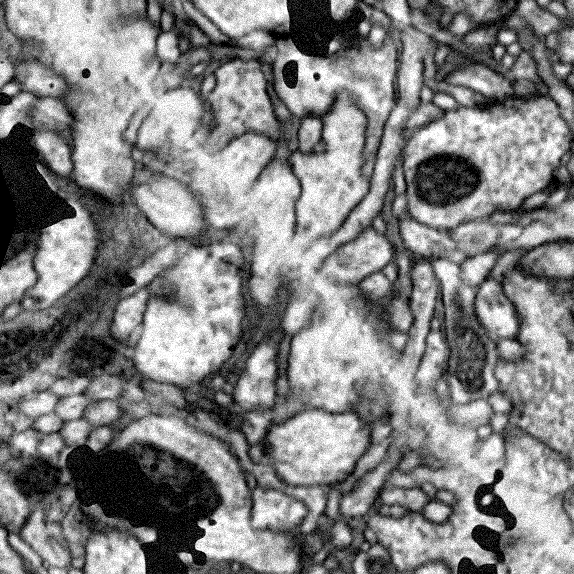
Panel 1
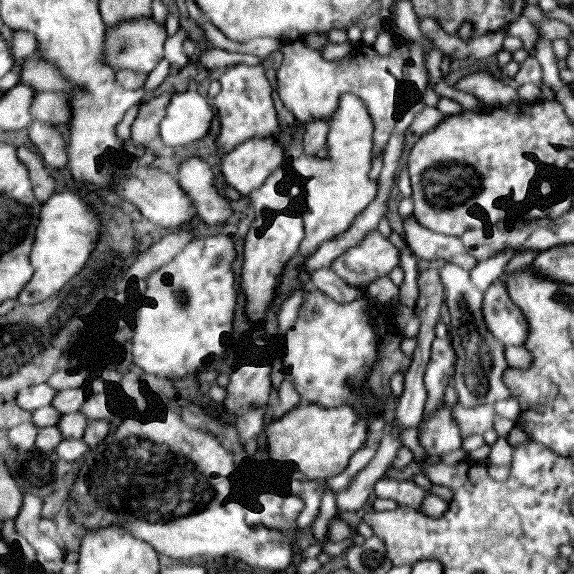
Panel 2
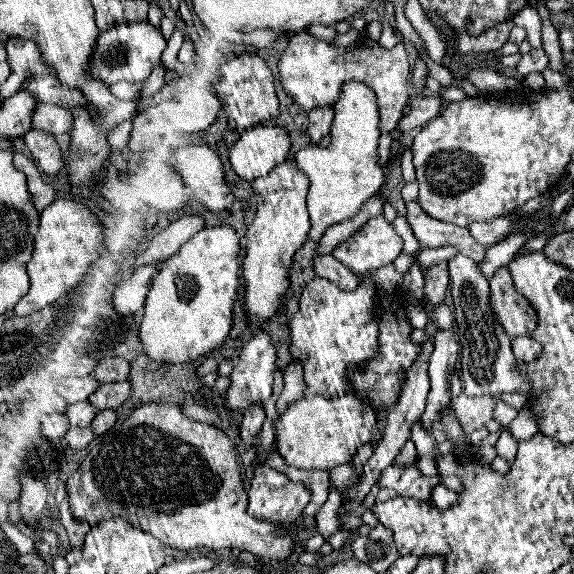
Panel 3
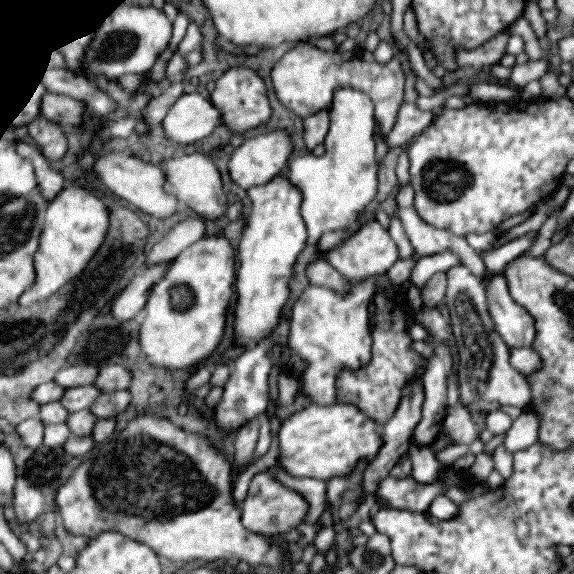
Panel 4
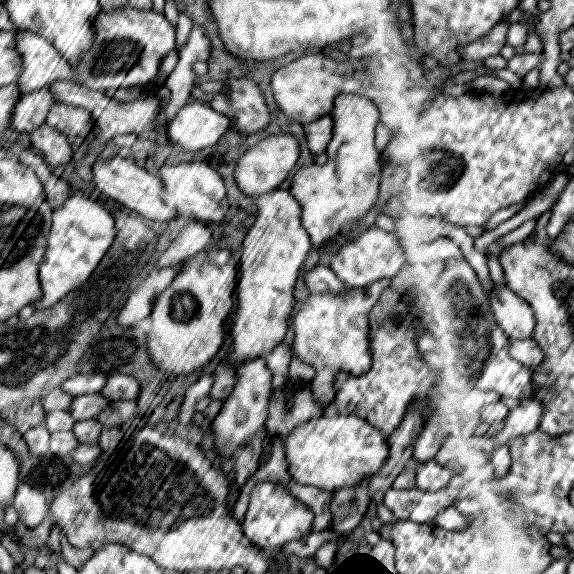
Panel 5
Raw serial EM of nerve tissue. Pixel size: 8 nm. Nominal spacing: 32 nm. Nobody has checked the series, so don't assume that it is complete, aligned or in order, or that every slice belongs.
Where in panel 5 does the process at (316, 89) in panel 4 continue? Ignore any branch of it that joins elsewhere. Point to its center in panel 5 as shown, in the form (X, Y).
(306, 89)

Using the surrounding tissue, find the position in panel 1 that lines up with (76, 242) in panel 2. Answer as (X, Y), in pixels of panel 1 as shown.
(82, 248)

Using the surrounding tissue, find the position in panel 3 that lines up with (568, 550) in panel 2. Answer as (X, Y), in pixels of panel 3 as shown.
(572, 540)

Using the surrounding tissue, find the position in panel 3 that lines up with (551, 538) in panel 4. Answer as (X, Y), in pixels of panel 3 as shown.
(555, 528)

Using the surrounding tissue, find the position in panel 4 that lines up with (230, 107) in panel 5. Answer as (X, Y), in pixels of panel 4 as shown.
(227, 97)

